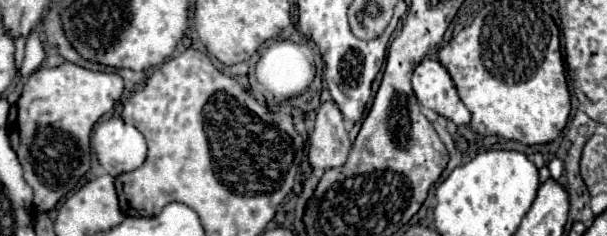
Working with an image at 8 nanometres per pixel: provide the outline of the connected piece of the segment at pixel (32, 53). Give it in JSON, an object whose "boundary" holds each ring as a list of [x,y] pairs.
{"boundary":[[[38,29],[30,35],[30,39],[26,41],[26,57],[24,57],[24,65],[22,65],[22,69],[20,69],[20,75],[22,77],[28,77],[30,73],[34,73],[40,65],[42,65],[42,61],[44,61],[44,49],[42,49],[42,43],[40,43],[40,39],[38,39]]]}

